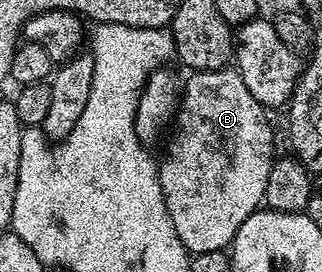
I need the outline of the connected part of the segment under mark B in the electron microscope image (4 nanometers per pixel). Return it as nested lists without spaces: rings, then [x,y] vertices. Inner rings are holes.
[[[237,70],[196,71],[189,77],[191,79],[187,83],[185,80],[180,91],[170,148],[162,163],[160,159],[157,169],[168,217],[172,217],[172,225],[187,251],[199,255],[229,248],[240,225],[244,225],[246,218],[263,206],[268,173],[276,158],[276,132],[268,118],[267,108],[261,107],[256,97],[248,93],[248,85],[244,85]]]

